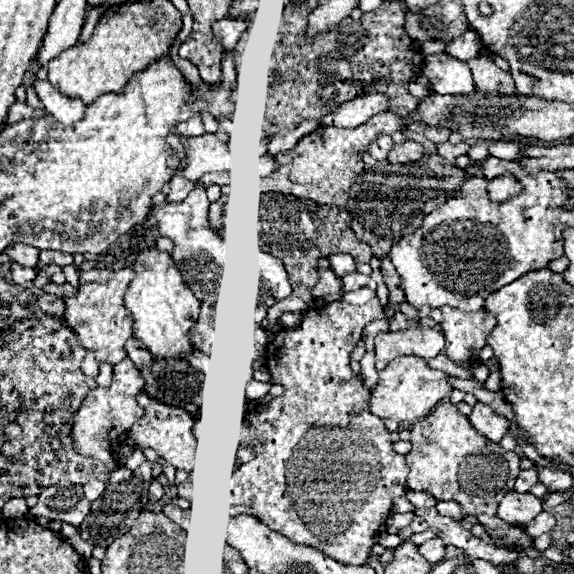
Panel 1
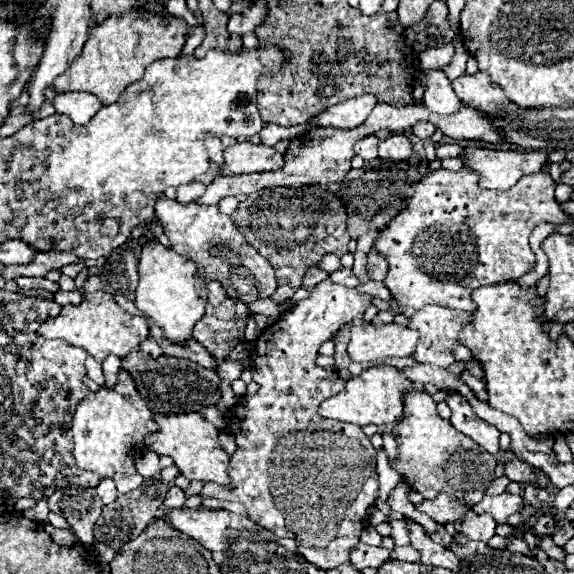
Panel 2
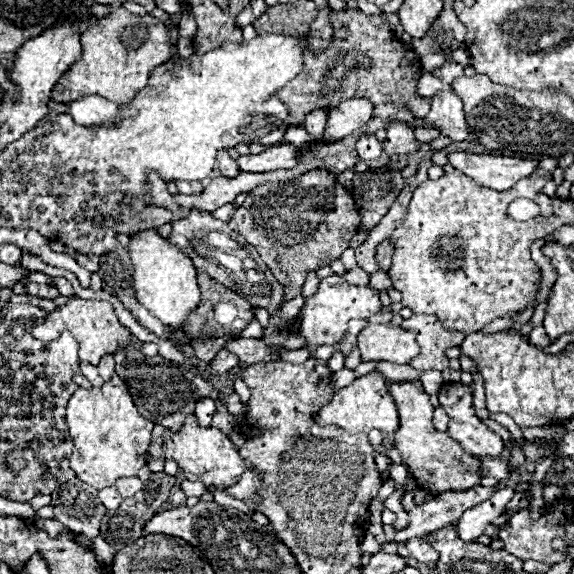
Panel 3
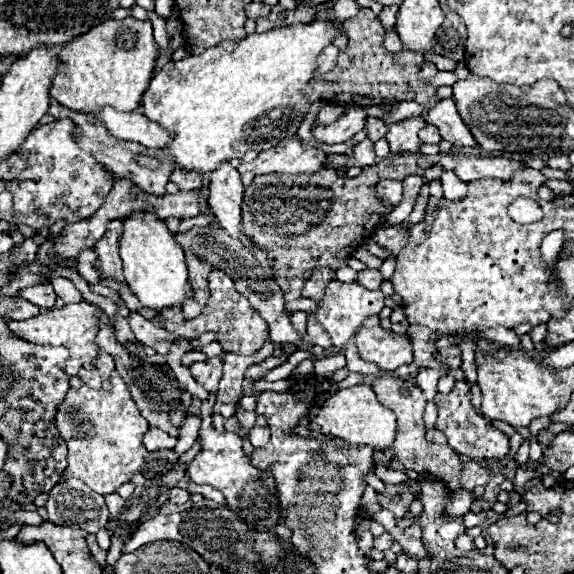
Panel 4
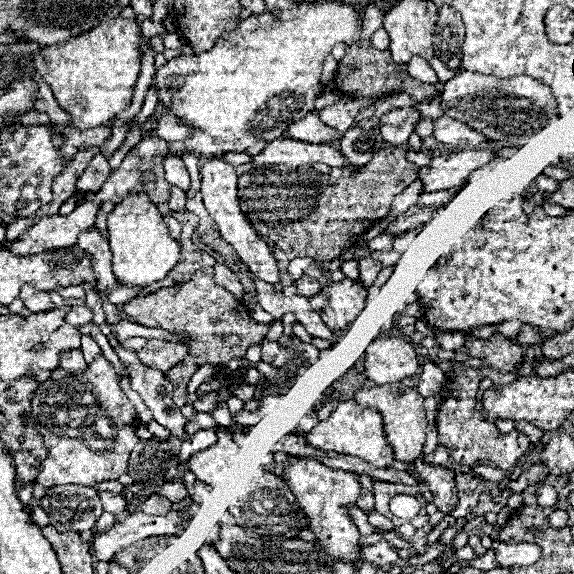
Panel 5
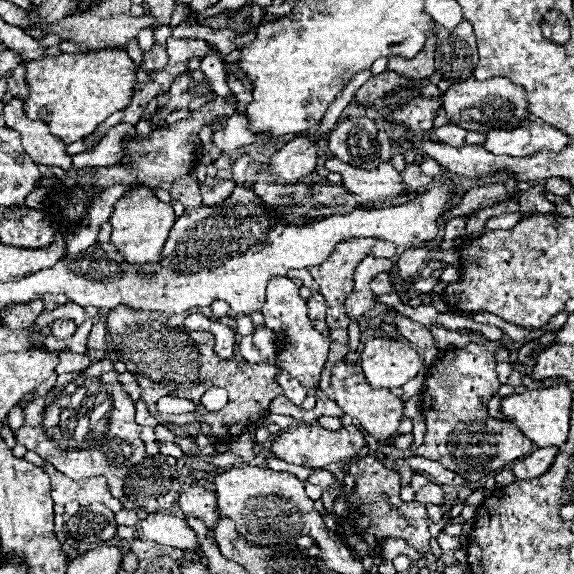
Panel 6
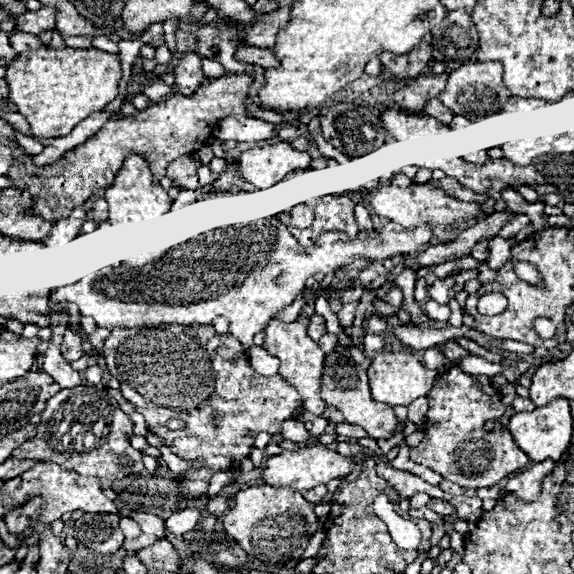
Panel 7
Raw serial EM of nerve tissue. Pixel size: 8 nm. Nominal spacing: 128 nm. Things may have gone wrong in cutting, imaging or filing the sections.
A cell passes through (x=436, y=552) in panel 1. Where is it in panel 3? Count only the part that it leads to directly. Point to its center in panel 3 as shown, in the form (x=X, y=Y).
(x=383, y=565)

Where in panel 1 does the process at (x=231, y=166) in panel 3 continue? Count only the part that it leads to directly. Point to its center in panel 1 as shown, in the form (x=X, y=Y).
(x=193, y=127)

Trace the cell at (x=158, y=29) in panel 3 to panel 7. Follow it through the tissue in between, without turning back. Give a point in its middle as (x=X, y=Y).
(x=53, y=89)

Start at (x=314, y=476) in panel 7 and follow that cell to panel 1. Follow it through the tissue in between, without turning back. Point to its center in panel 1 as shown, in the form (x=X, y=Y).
(x=407, y=390)

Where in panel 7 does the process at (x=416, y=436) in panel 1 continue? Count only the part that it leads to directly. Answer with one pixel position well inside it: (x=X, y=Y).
(x=346, y=386)

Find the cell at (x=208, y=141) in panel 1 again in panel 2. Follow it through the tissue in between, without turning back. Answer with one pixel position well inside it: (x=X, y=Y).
(x=241, y=158)

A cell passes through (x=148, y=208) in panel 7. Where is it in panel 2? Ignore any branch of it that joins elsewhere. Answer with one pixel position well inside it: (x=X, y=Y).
(x=170, y=289)

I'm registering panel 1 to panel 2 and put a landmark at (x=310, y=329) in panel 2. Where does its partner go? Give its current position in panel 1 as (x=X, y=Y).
(x=334, y=334)

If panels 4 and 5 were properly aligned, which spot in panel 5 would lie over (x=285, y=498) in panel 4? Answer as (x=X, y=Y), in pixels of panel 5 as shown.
(x=294, y=506)

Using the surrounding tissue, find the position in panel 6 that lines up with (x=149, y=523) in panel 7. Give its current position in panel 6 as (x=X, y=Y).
(x=146, y=512)

